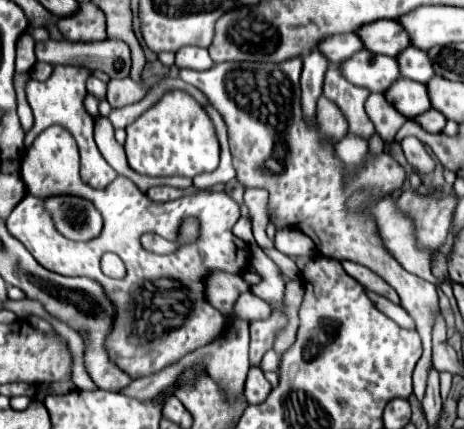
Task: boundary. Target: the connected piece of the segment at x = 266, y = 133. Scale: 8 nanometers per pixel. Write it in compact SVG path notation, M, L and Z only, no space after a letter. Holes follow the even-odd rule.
M301 57L289 59L287 63L281 63L281 65L225 61L225 63L213 65L207 71L193 71L193 69L179 71L179 79L201 89L211 101L211 105L223 115L227 123L227 131L229 131L229 145L231 145L231 155L233 155L233 167L237 171L237 181L243 187L263 187L269 191L269 207L275 213L275 227L277 229L295 227L303 231L307 237L313 239L321 255L337 259L337 261L349 259L349 261L361 263L369 267L371 271L379 273L399 293L401 307L413 317L417 333L421 335L421 341L423 341L423 357L419 359L415 373L413 373L413 389L415 389L415 395L421 399L425 393L425 383L427 383L427 367L431 367L431 331L433 331L437 317L441 315L437 287L417 275L411 275L399 265L399 261L385 249L383 239L379 237L379 231L377 231L375 217L369 213L371 203L377 203L391 191L403 187L405 169L391 155L387 153L375 155L371 151L367 151L365 159L359 165L343 163L335 153L335 143L325 133L321 133L317 119L311 119L311 121L305 119L303 109L301 109L299 75L301 75ZM359 191L365 191L369 199L361 207L349 209L347 207L349 197Z

